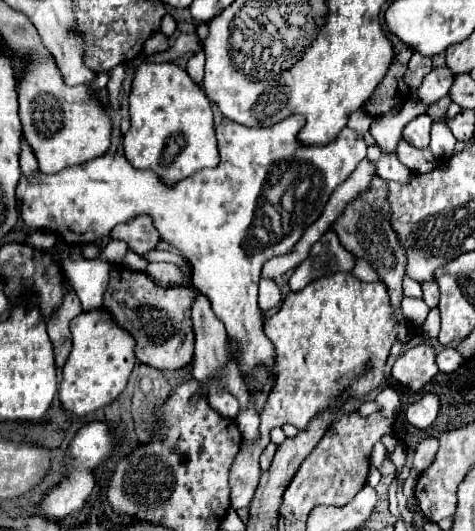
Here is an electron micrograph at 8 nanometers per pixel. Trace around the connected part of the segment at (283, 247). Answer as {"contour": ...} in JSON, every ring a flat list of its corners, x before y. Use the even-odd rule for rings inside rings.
{"contour":[[301,114,287,116,267,128,249,128,223,118,217,126,221,154,219,166,199,170,173,186,161,182,151,170,137,170,129,166,129,162,117,152,107,152,95,160,65,168,57,174,45,174,41,170,31,176,23,174,17,184,19,212,29,228,51,230,59,234,61,240,65,240,67,244,91,244,103,236,109,236,119,222,127,222,135,218,135,214,149,214,161,238,179,248,181,254,187,258,193,270,191,284,209,298,215,316,225,324,229,346,233,348,241,378,245,382,253,382,255,368,263,366,267,370,269,378,261,388,253,384,249,386,249,392,255,400,255,410,261,414,275,384,275,348,263,332,263,312,257,306,261,266,273,256,287,254,297,244,303,232,321,216,333,190,351,176,351,172,367,154,363,134,347,126,337,134,333,142,325,146,301,146,297,134,303,126,305,118,301,118]]}

